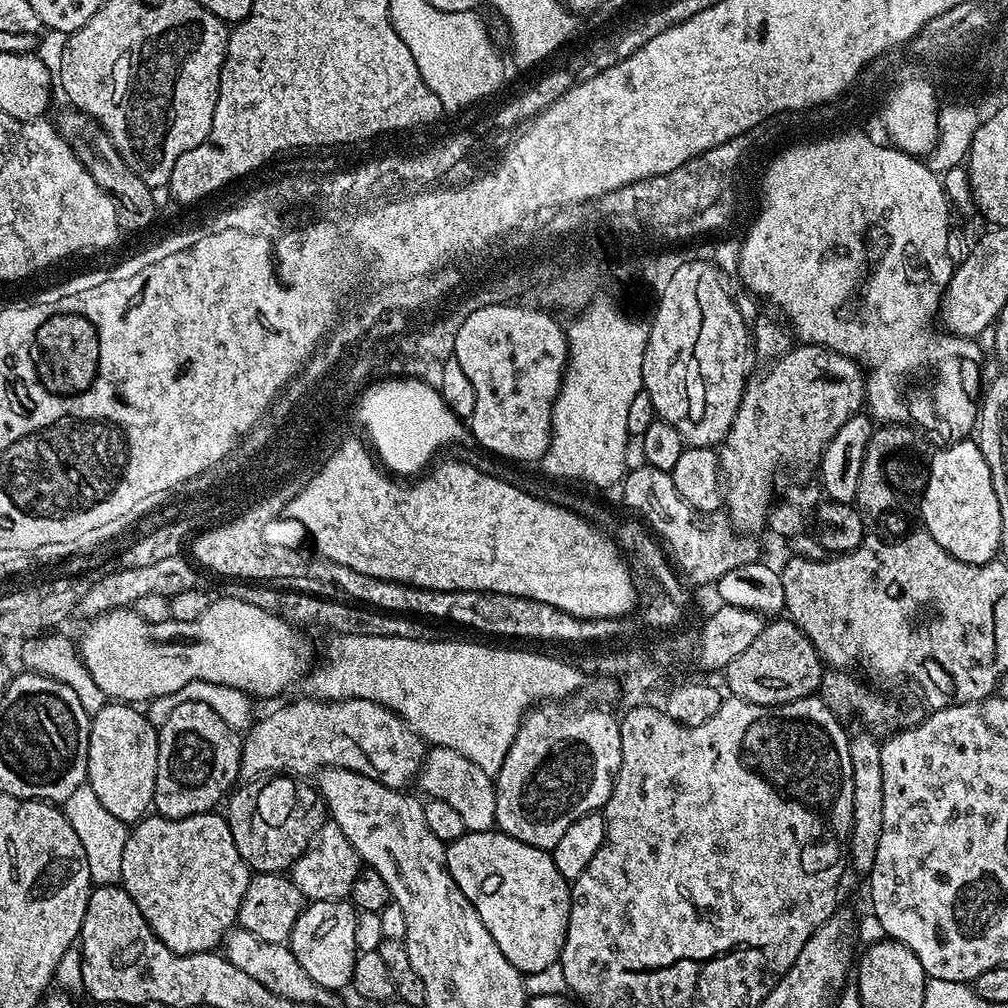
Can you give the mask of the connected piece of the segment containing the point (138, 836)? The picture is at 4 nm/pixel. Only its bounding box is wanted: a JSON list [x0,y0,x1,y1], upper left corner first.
[120,811,250,956]

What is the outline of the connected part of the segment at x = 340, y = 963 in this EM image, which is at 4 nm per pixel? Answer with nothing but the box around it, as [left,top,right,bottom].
[290,899,358,990]

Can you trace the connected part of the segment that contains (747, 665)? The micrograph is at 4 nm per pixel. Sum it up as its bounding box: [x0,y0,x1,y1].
[722,618,825,708]

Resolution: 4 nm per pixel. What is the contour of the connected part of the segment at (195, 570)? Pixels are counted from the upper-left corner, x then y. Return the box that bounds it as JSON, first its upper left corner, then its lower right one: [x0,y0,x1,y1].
[75,555,213,618]

